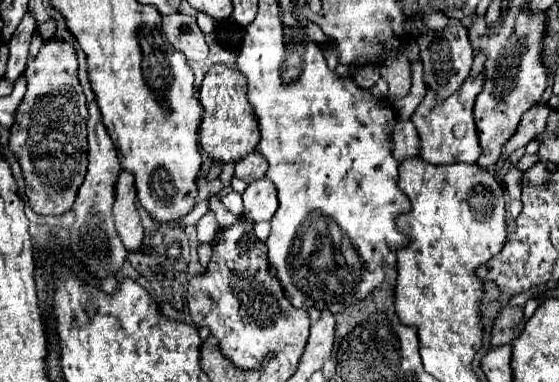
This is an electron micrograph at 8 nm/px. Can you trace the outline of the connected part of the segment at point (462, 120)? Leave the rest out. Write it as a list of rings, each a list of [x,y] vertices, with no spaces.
[[[484,72],[478,76],[468,76],[464,86],[456,90],[456,94],[440,100],[434,90],[428,90],[416,112],[412,114],[412,122],[420,136],[420,156],[430,164],[454,164],[468,162],[474,164],[480,156],[480,138],[476,134],[476,122],[472,118],[472,102],[476,94],[480,94],[484,86]]]

